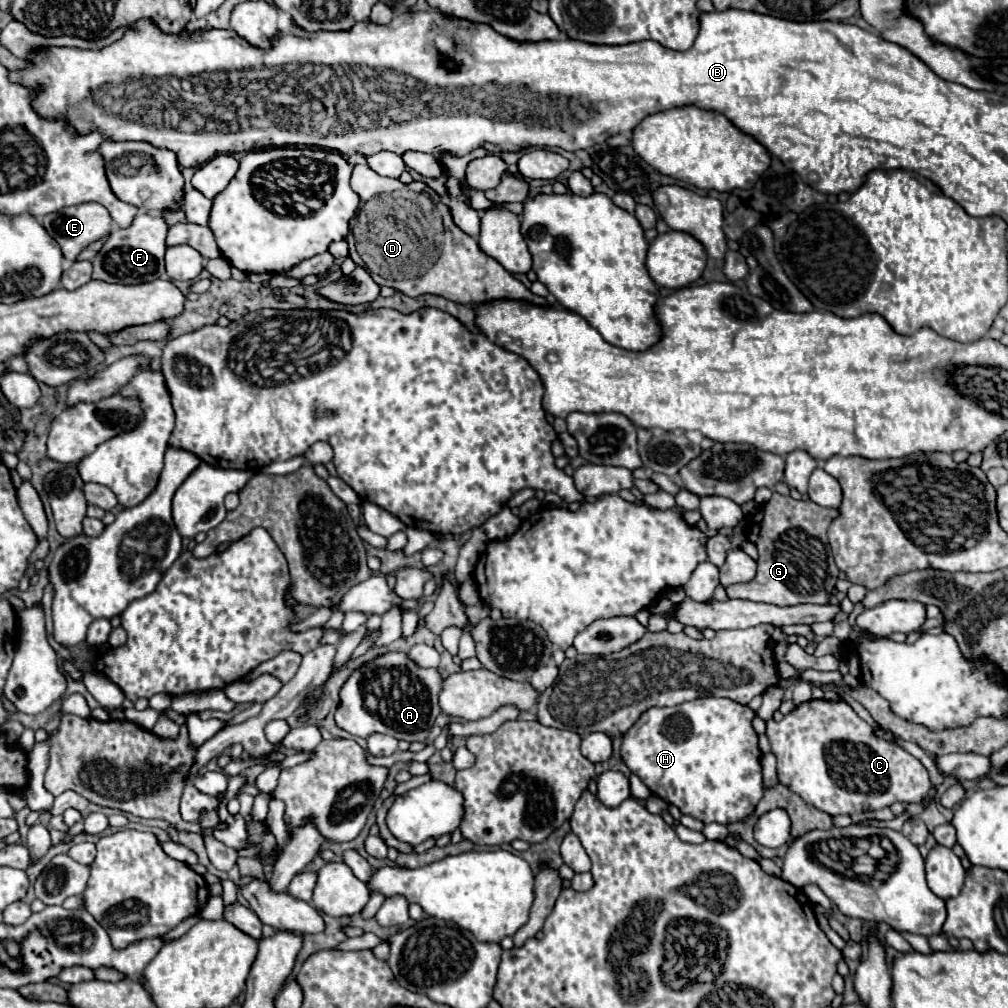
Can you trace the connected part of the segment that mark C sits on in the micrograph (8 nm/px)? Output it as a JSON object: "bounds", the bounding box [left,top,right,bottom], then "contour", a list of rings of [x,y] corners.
{"bounds":[765,699,931,815],"contour":[[[811,699],[797,705],[783,721],[765,721],[767,739],[771,743],[771,751],[777,757],[777,775],[779,783],[797,793],[805,803],[829,813],[829,815],[853,815],[867,809],[889,807],[895,801],[903,803],[919,803],[923,795],[931,789],[929,771],[923,767],[919,759],[915,759],[905,749],[891,745],[873,735],[871,725],[867,725],[845,701],[825,701]]]}

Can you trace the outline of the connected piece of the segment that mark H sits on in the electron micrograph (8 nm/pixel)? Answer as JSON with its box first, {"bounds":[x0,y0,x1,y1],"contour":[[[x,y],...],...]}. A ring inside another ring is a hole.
{"bounds":[621,697,763,825],"contour":[[[697,697],[677,707],[653,707],[647,709],[627,731],[621,745],[621,757],[631,773],[635,773],[653,795],[679,807],[683,815],[691,815],[703,823],[717,821],[729,825],[743,821],[753,813],[755,805],[763,797],[761,751],[757,733],[751,727],[753,715],[755,713],[749,707],[725,697]]]}

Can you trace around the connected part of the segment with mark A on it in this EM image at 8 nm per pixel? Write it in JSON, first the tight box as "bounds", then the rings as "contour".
{"bounds":[335,651,443,743],"contour":[[[403,651],[383,653],[351,671],[339,691],[335,723],[339,729],[363,739],[373,733],[383,733],[409,743],[425,743],[433,721],[441,715],[441,685],[443,677],[439,669],[421,669],[415,661],[409,661],[409,655]]]}

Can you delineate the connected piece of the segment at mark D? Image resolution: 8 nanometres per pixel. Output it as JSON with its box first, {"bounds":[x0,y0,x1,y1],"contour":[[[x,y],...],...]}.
{"bounds":[346,189,549,305],"contour":[[[405,189],[405,193],[409,193],[409,197],[383,193],[381,197],[373,197],[373,201],[359,205],[355,219],[351,221],[351,232],[346,237],[351,259],[358,266],[367,267],[371,275],[379,275],[373,277],[379,285],[389,285],[409,297],[425,293],[441,295],[461,305],[481,305],[485,301],[497,301],[497,297],[521,297],[521,301],[549,305],[545,297],[533,295],[493,257],[483,253],[477,239],[469,235],[463,237],[455,225],[445,227],[441,217],[433,213],[437,207],[427,195],[409,189]]]}

